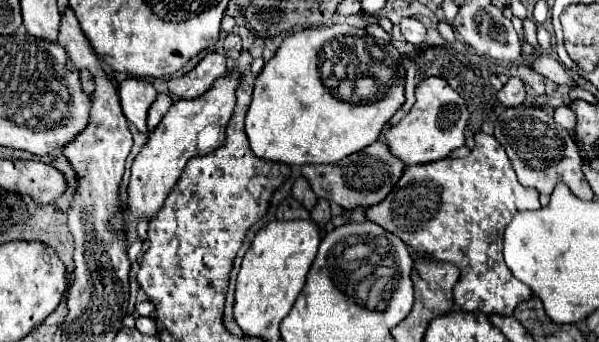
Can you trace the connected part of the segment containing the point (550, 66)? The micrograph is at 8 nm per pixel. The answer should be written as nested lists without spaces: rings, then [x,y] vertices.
[[[541,55],[539,59],[533,61],[533,69],[543,75],[543,77],[549,77],[551,81],[555,81],[557,85],[563,85],[563,87],[579,87],[577,81],[563,69],[563,65],[559,61],[555,61],[553,57],[549,55]]]

